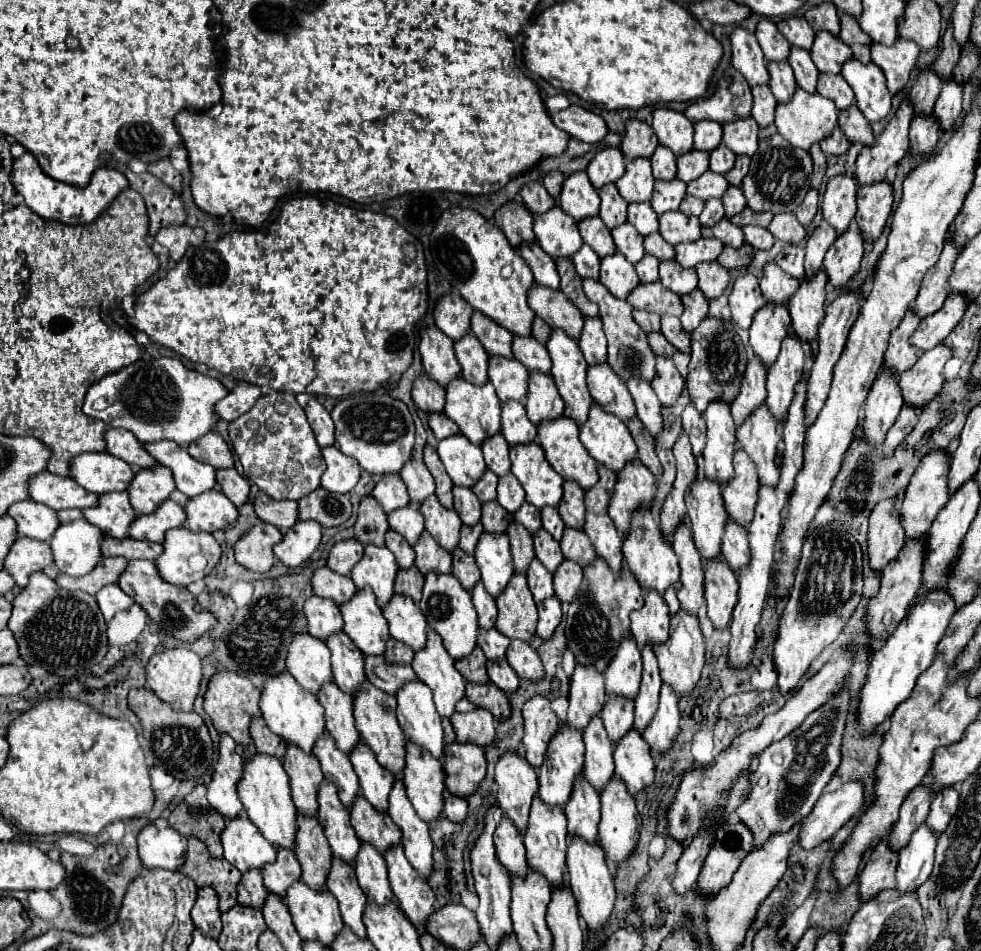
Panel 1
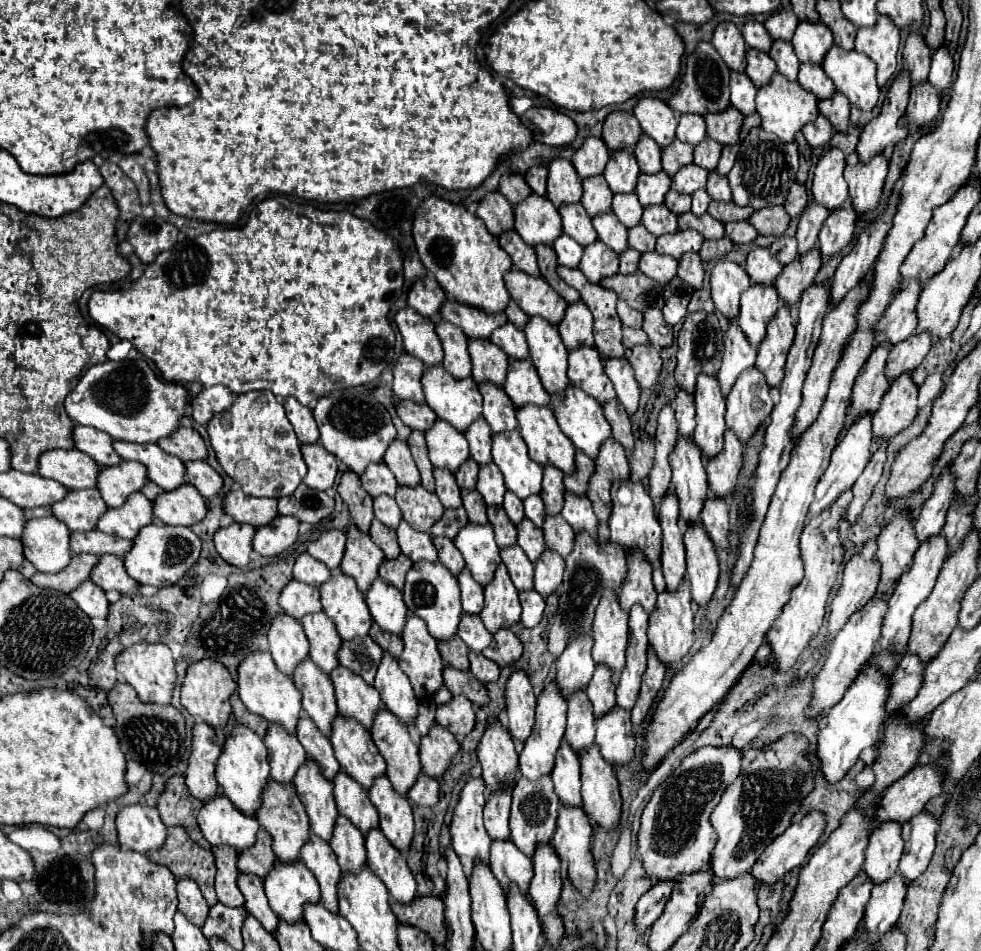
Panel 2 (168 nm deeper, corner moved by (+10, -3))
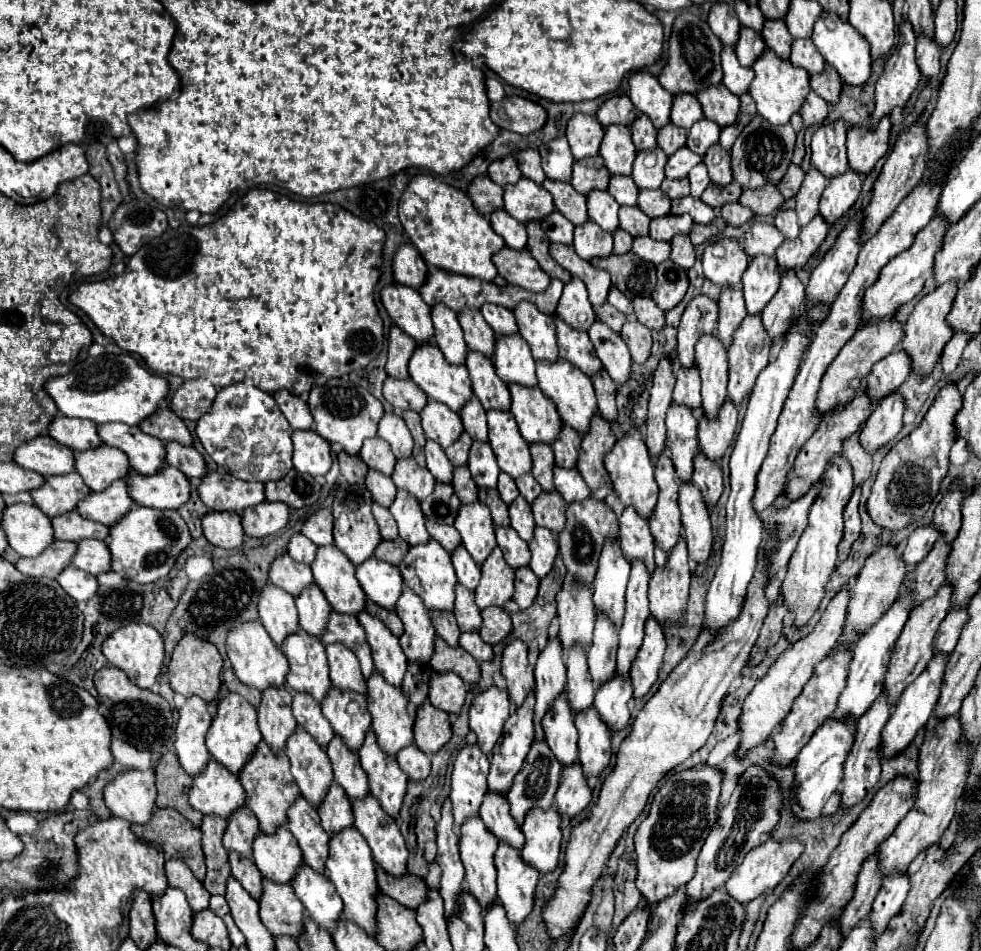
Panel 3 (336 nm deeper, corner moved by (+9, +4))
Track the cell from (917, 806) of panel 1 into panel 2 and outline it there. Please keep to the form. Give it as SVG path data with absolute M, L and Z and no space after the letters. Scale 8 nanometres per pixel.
M898 822L882 824L878 832L870 834L862 872L872 880L872 884L882 884L890 880L890 876L894 876L898 870L902 850L902 826Z

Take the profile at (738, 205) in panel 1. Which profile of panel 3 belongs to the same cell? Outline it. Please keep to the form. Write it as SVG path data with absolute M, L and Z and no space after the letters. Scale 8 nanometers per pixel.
M713 145L707 155L703 157L703 163L709 171L709 179L715 185L729 185L731 183L731 161L729 153L721 149L719 145Z

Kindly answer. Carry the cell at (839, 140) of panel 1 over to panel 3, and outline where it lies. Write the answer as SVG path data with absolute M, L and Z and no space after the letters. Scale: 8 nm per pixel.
M813 91L807 95L807 105L803 105L801 109L801 117L805 127L819 127L825 123L829 115L829 105L827 101L823 101L819 95L815 95Z

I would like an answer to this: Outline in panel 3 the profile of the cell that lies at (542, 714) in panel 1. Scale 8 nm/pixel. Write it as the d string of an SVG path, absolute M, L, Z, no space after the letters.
M511 641L503 651L503 677L507 679L507 691L513 707L521 707L527 693L533 691L533 667L527 659L527 647L521 641Z

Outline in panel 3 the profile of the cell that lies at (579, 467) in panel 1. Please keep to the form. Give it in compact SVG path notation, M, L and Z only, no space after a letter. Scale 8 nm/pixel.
M509 385L511 413L519 425L519 431L527 443L553 445L563 429L561 417L557 417L555 405L543 395L539 387L525 389L523 385Z

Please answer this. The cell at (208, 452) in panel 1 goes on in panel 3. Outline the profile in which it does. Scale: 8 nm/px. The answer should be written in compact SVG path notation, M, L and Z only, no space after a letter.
M159 409L159 413L155 413L155 417L149 417L147 421L143 421L143 425L139 425L139 429L147 435L153 435L161 441L175 441L181 445L193 445L193 437L185 425L185 421L181 417L177 417L171 409Z

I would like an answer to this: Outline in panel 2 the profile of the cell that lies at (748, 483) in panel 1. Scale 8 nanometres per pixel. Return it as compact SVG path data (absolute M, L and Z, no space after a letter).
M724 432L724 448L718 456L708 460L708 486L716 496L726 498L736 488L742 468L742 442L734 432Z

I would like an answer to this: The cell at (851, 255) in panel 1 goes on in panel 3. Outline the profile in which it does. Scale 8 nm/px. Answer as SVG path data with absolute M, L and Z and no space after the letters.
M849 169L845 177L835 177L835 181L827 183L823 201L819 203L819 215L827 221L827 225L833 225L855 205L859 193L861 177Z

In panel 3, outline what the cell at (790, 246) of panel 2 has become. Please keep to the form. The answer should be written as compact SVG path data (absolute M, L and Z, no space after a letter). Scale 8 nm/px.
M789 209L789 211L779 211L775 215L775 227L785 235L785 239L793 241L797 239L799 235L799 225L797 225L797 217L795 217L795 211Z

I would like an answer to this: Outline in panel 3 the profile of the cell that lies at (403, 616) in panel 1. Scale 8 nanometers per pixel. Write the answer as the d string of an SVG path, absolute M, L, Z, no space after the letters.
M371 557L357 567L357 579L365 595L383 609L393 609L401 597L403 579L395 565Z

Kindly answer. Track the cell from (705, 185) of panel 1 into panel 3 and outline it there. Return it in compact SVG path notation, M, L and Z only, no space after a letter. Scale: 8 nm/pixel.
M683 147L683 149L679 149L679 153L675 153L675 155L669 157L665 175L667 175L669 179L683 179L683 177L687 177L689 171L691 171L695 165L699 165L701 161L703 161L701 155L697 155L697 153L693 153L693 151L689 151L687 147Z

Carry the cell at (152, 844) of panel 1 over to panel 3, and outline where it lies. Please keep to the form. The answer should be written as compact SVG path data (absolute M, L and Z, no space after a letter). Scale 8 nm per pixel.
M151 769L125 771L105 787L105 805L115 817L121 817L129 823L145 825L151 821L155 797L155 773Z

